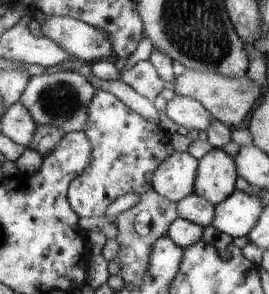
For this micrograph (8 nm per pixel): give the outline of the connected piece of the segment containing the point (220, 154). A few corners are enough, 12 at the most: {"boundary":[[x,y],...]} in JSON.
{"boundary":[[213,148],[199,159],[194,193],[216,206],[235,192],[235,159]]}

